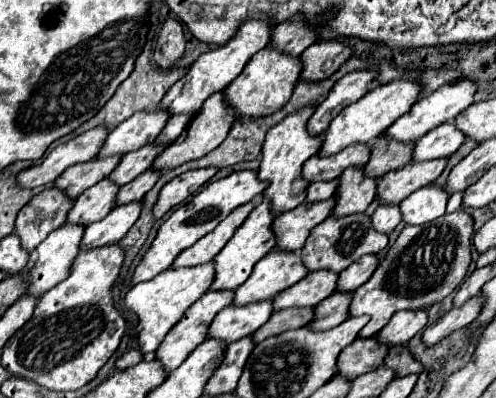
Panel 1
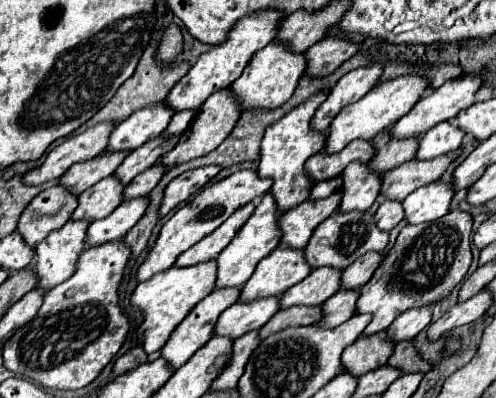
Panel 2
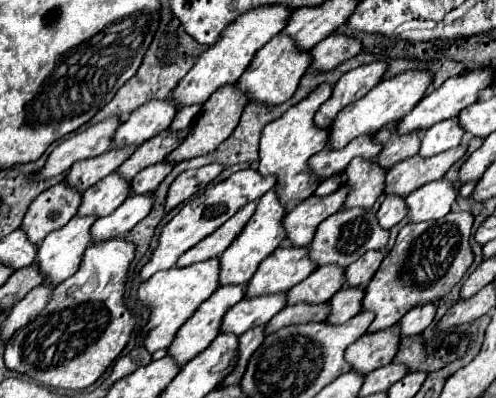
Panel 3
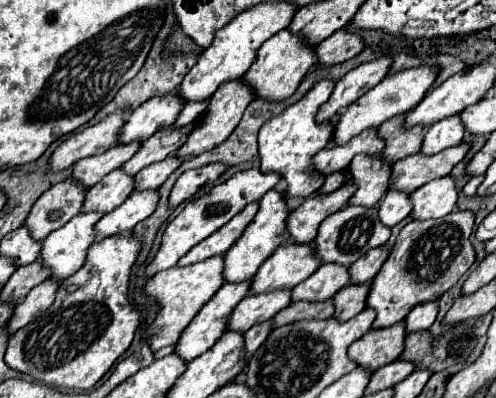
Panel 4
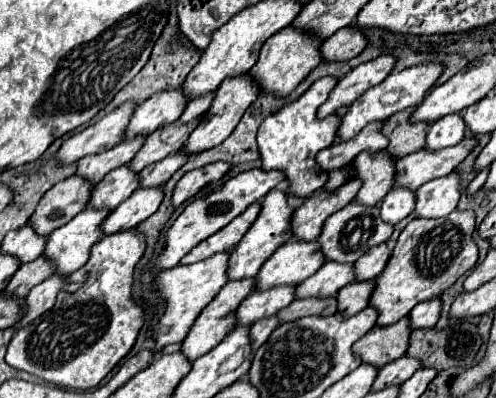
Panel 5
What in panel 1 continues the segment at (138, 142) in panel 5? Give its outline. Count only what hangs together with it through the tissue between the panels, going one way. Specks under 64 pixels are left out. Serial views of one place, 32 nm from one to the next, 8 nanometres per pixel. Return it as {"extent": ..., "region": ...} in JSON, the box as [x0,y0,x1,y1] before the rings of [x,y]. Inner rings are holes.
{"extent":[54,156,122,198],"region":[[[108,156],[108,158],[94,158],[82,164],[74,164],[62,176],[56,178],[54,186],[62,188],[70,198],[78,198],[84,190],[88,190],[102,178],[110,176],[110,172],[118,166],[120,160],[122,156]]]}

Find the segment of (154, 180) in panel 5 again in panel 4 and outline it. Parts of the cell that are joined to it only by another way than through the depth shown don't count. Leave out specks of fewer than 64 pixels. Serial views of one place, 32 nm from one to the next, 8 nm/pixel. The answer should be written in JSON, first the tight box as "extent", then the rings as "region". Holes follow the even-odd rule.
{"extent":[136,156,182,190],"region":[[[168,156],[162,162],[156,162],[148,168],[144,168],[140,174],[136,174],[136,190],[152,190],[152,188],[160,188],[166,178],[182,164],[182,158],[176,156]]]}

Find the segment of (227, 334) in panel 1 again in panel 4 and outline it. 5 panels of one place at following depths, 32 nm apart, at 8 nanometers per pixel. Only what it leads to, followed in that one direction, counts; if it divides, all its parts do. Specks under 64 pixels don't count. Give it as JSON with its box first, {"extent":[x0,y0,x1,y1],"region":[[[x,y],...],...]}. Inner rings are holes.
{"extent":[228,288,290,332],"region":[[[288,288],[262,292],[262,294],[250,294],[246,296],[232,312],[228,320],[228,330],[240,330],[246,332],[252,328],[252,324],[258,324],[260,320],[274,318],[282,308],[290,304],[290,292]]]}

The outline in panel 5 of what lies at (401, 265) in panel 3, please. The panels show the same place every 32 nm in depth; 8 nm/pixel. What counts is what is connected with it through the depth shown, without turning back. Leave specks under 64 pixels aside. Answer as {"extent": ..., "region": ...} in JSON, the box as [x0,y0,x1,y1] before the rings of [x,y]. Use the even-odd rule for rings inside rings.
{"extent":[370,210,478,326],"region":[[[454,210],[444,218],[414,218],[400,234],[396,248],[378,284],[372,292],[370,306],[378,310],[378,326],[388,326],[406,316],[418,302],[440,296],[478,260],[478,246],[472,238],[476,216],[472,210]]]}

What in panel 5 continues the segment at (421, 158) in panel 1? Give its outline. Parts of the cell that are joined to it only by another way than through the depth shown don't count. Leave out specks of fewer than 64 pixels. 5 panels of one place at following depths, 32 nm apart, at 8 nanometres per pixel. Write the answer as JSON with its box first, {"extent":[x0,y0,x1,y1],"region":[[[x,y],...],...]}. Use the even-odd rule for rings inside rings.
{"extent":[426,112,466,150],"region":[[[458,112],[446,114],[440,120],[430,124],[428,136],[426,136],[426,148],[440,150],[440,148],[454,146],[464,138],[464,130],[466,130],[466,124]]]}

